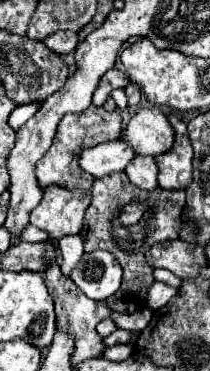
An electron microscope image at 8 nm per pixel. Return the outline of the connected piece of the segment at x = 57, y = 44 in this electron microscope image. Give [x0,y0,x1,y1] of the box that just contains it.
[44,31,78,55]

